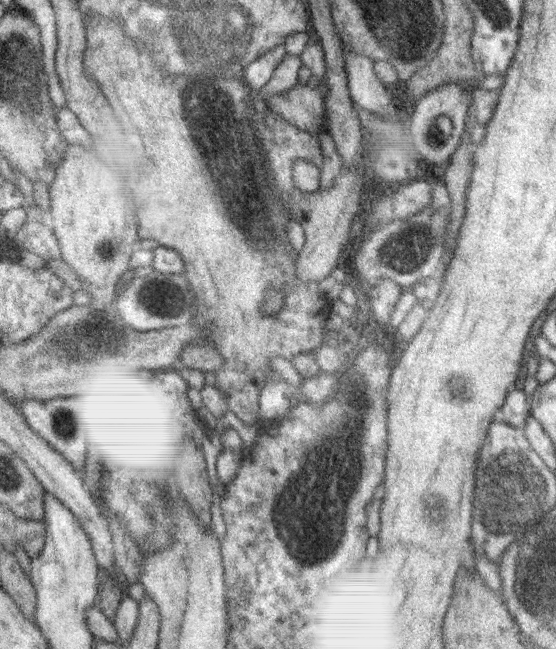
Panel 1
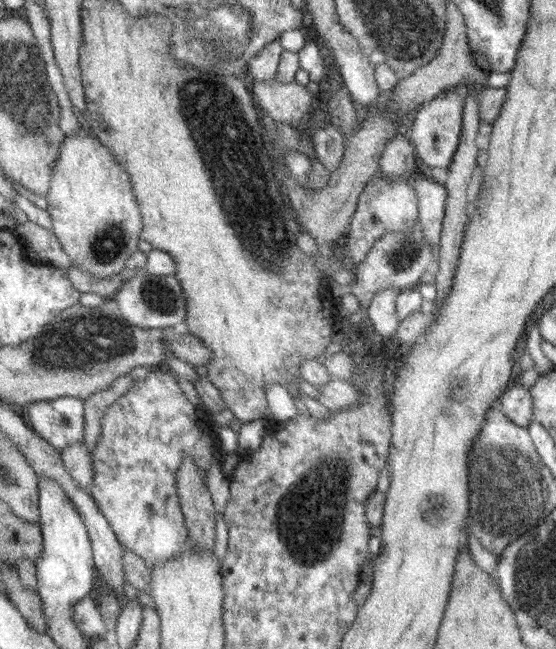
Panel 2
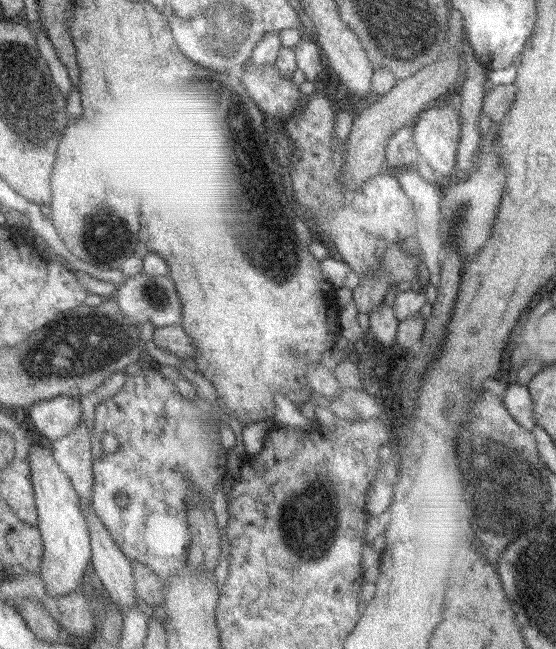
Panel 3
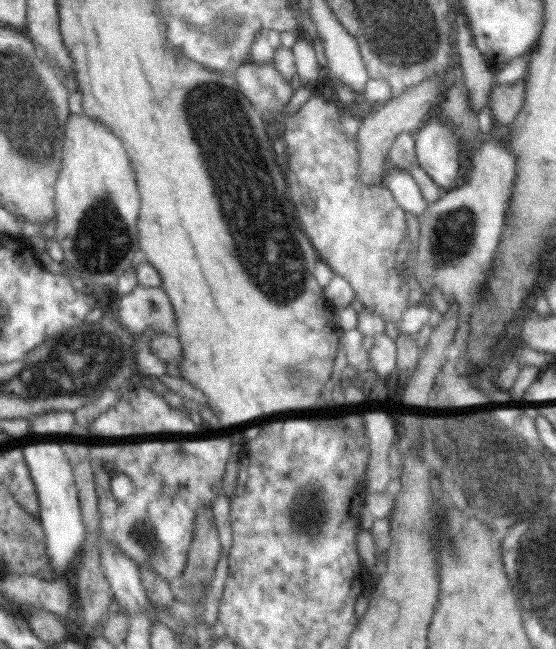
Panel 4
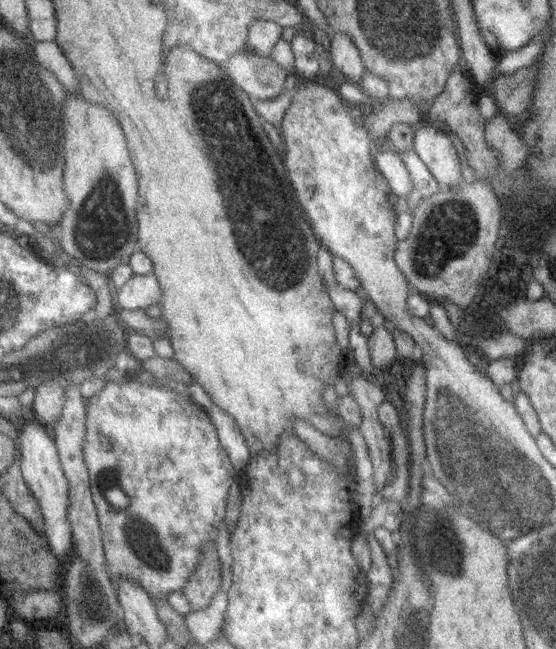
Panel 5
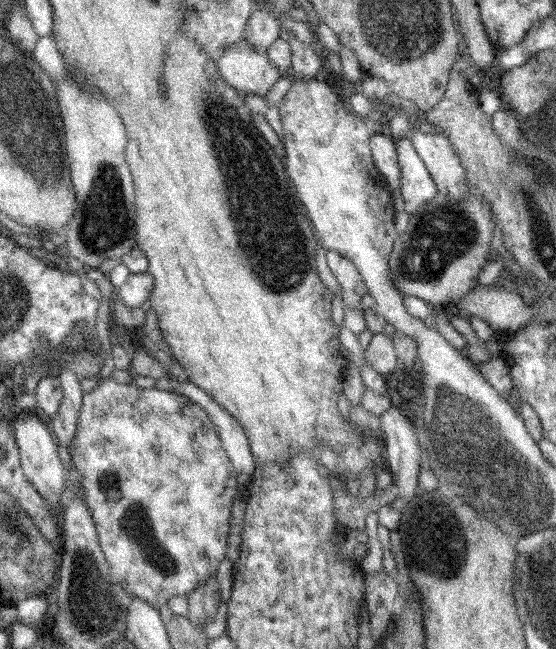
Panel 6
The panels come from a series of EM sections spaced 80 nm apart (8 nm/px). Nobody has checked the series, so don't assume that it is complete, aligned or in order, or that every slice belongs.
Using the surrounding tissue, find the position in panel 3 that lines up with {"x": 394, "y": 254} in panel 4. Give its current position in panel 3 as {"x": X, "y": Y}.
{"x": 394, "y": 240}

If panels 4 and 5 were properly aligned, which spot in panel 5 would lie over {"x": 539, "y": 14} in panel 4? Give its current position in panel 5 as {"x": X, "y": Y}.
{"x": 539, "y": 10}

